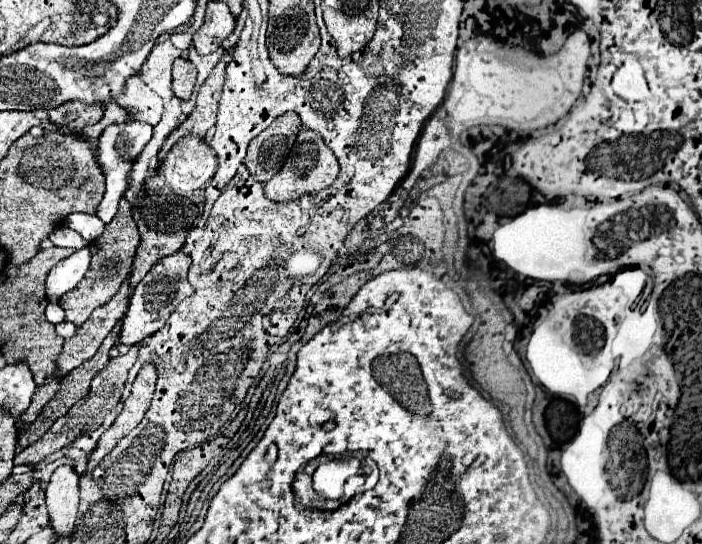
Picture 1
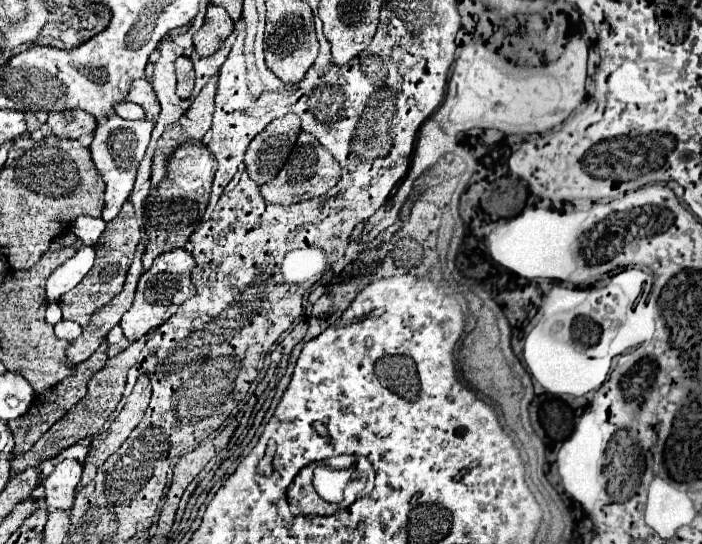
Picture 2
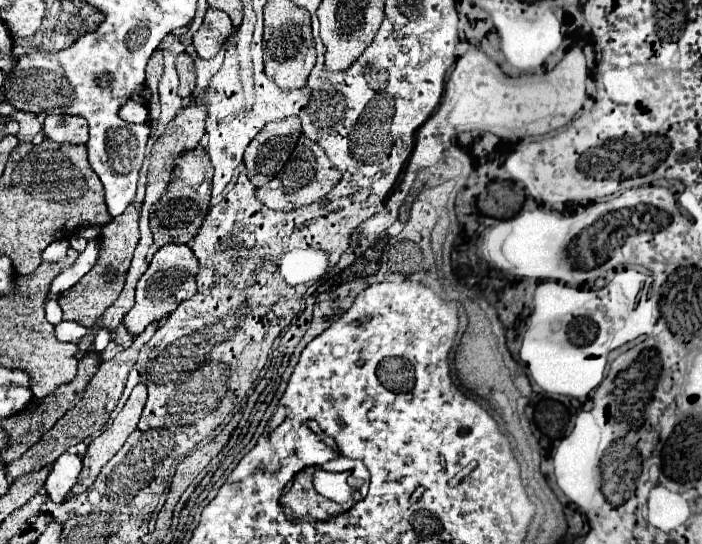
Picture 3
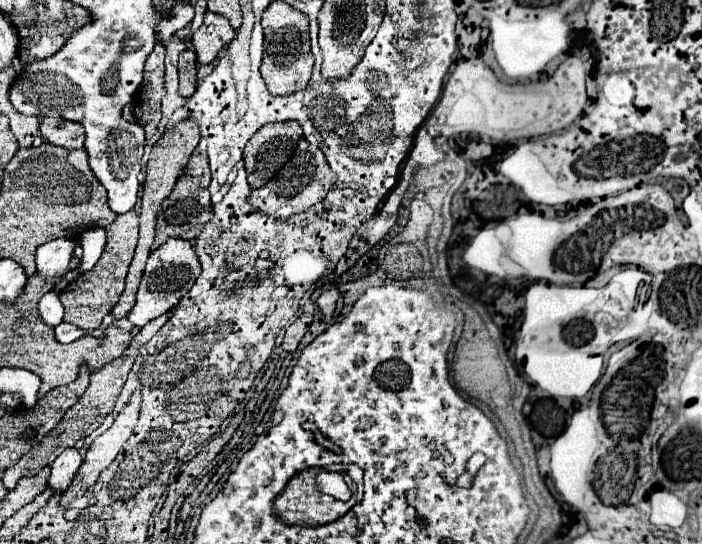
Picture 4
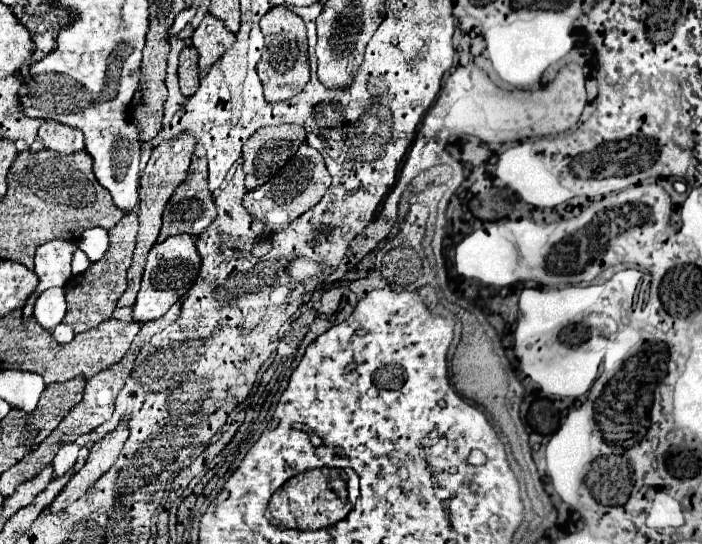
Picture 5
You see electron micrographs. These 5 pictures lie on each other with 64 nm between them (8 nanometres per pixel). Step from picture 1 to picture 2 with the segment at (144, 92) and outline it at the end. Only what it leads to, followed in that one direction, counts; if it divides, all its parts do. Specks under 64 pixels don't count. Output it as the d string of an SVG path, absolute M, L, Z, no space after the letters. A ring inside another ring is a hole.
M136 80L136 84L132 84L126 100L134 102L134 104L140 104L146 110L146 120L150 120L150 122L158 120L160 104L156 100L156 94L154 94L152 86L146 80Z

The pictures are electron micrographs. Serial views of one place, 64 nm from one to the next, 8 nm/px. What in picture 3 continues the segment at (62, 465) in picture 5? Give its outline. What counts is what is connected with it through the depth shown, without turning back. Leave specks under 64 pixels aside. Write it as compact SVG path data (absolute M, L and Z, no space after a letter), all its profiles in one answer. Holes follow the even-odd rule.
M64 452L52 466L50 476L44 484L48 498L52 498L54 502L64 502L66 494L72 490L72 486L78 480L78 474L82 470L82 460L78 454L70 454Z

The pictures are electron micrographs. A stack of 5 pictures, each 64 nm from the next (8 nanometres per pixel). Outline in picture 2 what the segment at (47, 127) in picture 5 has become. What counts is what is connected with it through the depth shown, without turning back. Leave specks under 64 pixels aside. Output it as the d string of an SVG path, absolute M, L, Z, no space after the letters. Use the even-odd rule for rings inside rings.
M56 112L48 114L46 126L54 136L78 140L80 136L94 132L94 120L86 112Z

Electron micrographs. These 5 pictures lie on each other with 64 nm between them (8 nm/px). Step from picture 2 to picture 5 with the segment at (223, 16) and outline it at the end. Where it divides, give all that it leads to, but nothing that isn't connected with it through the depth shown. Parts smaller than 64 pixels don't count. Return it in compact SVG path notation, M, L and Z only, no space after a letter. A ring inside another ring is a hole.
M206 14L200 26L192 34L192 44L200 54L200 70L208 70L214 66L236 42L236 36L224 28L224 22Z

